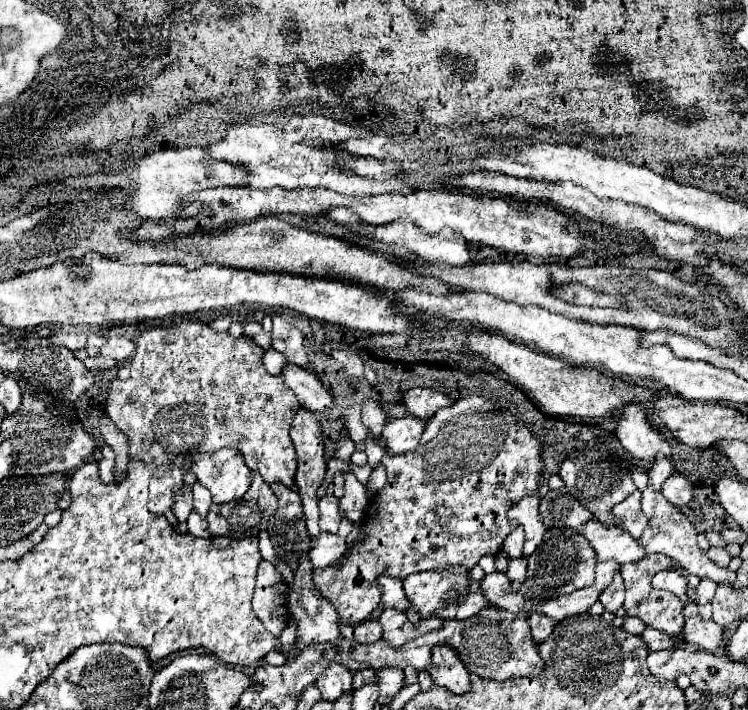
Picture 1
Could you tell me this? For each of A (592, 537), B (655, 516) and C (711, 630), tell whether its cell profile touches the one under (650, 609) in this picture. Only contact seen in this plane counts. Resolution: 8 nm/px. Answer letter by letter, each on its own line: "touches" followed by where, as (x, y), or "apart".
A: touches (635, 561)
B: touches (663, 554)
C: touches (683, 618)

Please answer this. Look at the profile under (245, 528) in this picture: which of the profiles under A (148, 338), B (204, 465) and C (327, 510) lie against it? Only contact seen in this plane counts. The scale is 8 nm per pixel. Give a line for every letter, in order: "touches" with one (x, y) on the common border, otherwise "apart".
A: touches (261, 477)
B: touches (244, 492)
C: apart

